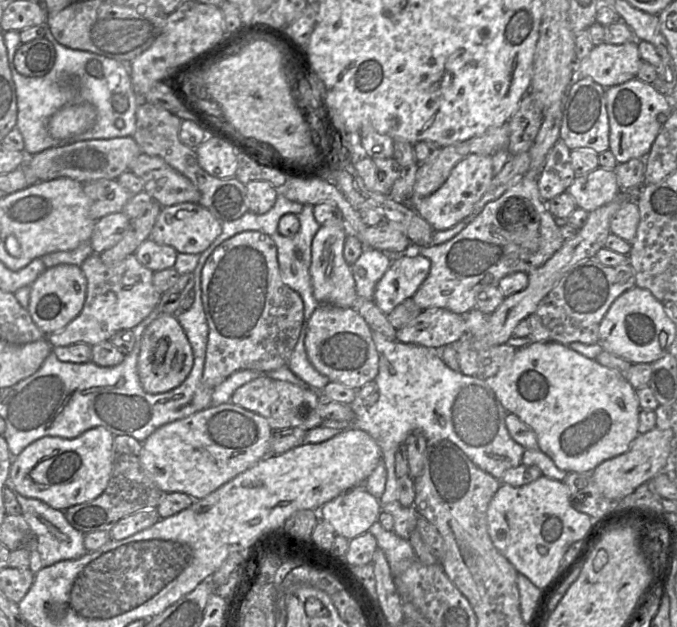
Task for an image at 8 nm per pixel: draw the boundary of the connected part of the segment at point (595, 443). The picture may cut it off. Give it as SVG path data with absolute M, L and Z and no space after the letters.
M536 342L517 350L514 359L509 365L504 366L493 377L486 379L488 385L493 389L497 398L507 410L508 413L517 415L525 424L527 424L536 433L539 449L548 455L555 465L567 473L591 473L602 462L624 454L628 451L631 442L639 435L639 413L640 405L636 390L629 381L624 378L620 372L607 368L597 362L589 359L578 352L572 350L568 345L556 342Z

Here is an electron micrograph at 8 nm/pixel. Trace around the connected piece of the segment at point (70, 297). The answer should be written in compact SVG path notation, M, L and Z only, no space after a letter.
M59 264L46 268L31 285L28 312L46 335L64 329L82 311L87 294L87 279L79 266Z

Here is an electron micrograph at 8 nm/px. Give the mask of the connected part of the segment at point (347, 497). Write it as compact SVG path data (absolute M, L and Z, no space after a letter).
M356 486L324 504L319 509L319 517L333 527L336 535L352 540L368 532L379 519L381 511L380 501L367 492L364 486Z

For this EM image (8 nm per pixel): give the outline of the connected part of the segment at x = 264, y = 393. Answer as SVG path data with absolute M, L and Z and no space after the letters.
M259 377L244 384L233 393L230 402L264 417L272 430L301 428L308 431L324 421L317 411L321 403L317 390L269 377Z

